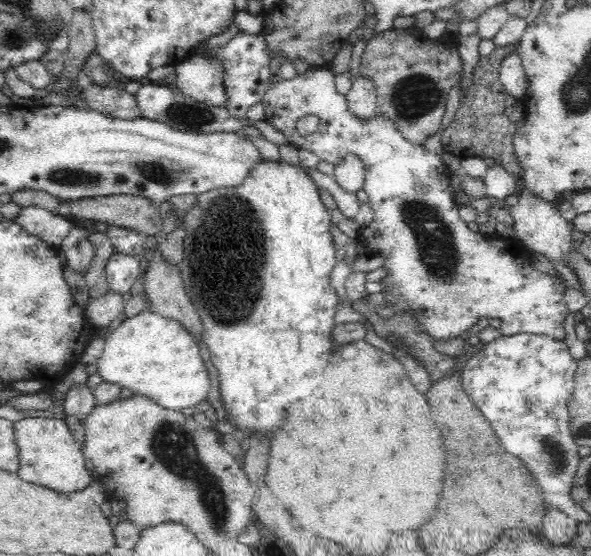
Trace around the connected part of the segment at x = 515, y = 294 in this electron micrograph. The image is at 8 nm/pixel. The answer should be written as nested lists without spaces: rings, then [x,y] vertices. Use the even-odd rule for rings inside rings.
[[[308,69],[303,75],[297,75],[294,79],[285,81],[280,76],[276,79],[270,79],[270,86],[263,97],[262,104],[265,107],[264,120],[272,127],[275,127],[280,133],[286,136],[289,144],[295,146],[297,149],[307,149],[307,151],[313,151],[320,161],[333,164],[334,166],[343,163],[346,155],[353,154],[359,156],[361,162],[363,162],[363,189],[368,194],[369,202],[368,205],[373,209],[374,216],[369,223],[365,223],[358,232],[356,241],[359,242],[361,248],[363,248],[364,255],[381,256],[383,257],[383,265],[381,267],[386,269],[383,279],[381,279],[381,286],[384,284],[385,290],[385,303],[377,308],[381,314],[393,315],[395,313],[409,314],[417,320],[417,324],[421,327],[421,330],[425,334],[429,334],[429,337],[433,340],[444,340],[451,338],[459,338],[465,331],[470,329],[481,319],[485,317],[487,319],[497,319],[501,322],[500,333],[502,336],[511,337],[518,333],[528,333],[531,335],[546,335],[555,338],[557,341],[561,341],[565,337],[563,332],[563,325],[565,319],[571,314],[564,301],[565,287],[556,279],[555,276],[543,273],[541,271],[533,269],[529,260],[532,258],[533,251],[525,248],[522,242],[511,237],[509,239],[498,237],[496,240],[485,240],[481,232],[474,232],[469,228],[466,223],[459,215],[460,205],[457,203],[454,193],[449,187],[449,175],[450,171],[446,168],[446,165],[441,161],[440,155],[430,152],[423,146],[413,146],[410,142],[407,142],[404,136],[395,128],[393,121],[379,115],[371,118],[368,122],[361,121],[359,118],[353,116],[348,111],[347,101],[344,95],[340,95],[335,88],[334,74],[331,74],[328,70],[324,69]],[[315,114],[320,119],[319,129],[312,135],[301,136],[296,131],[295,123],[298,119],[301,119],[303,115]]]

